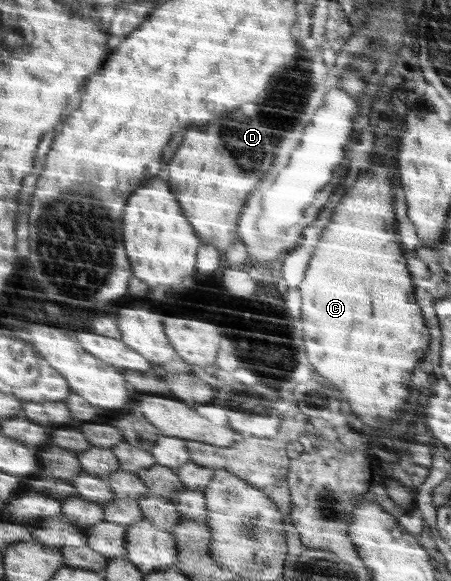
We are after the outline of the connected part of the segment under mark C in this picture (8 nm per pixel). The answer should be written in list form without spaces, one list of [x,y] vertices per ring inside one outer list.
[[[371,167],[367,173],[363,173],[353,187],[347,189],[347,193],[343,195],[341,203],[335,207],[329,221],[329,225],[325,226],[322,233],[313,247],[309,265],[303,275],[301,283],[299,283],[299,293],[301,293],[301,313],[303,313],[303,337],[305,337],[305,349],[307,349],[307,357],[309,363],[315,367],[315,371],[319,375],[323,375],[327,381],[331,381],[337,389],[341,389],[343,397],[351,403],[351,409],[359,415],[359,419],[363,419],[367,425],[379,425],[381,421],[389,423],[393,421],[393,417],[397,415],[397,409],[401,407],[401,403],[405,403],[409,395],[407,395],[407,387],[417,383],[419,384],[417,375],[413,375],[413,367],[417,367],[415,363],[419,362],[427,352],[427,343],[429,343],[429,331],[425,327],[425,319],[421,313],[421,308],[417,305],[416,286],[412,283],[412,275],[409,273],[408,262],[405,261],[405,255],[401,251],[401,233],[397,233],[398,225],[401,223],[397,220],[397,205],[393,205],[393,179],[389,169],[385,167]]]

